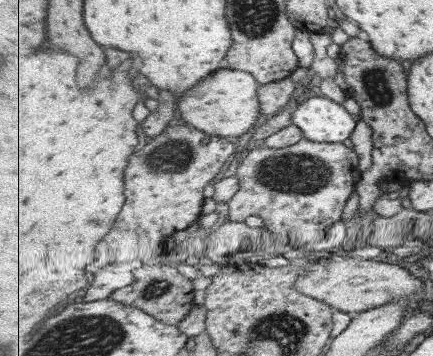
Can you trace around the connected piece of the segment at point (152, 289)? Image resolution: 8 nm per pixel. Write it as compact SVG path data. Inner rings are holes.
M162 262L151 266L144 265L134 270L133 273L137 283L114 291L109 299L142 309L155 319L175 326L178 326L178 323L184 320L194 309L194 287L192 287L191 281L178 273L176 267L171 267L169 263Z

